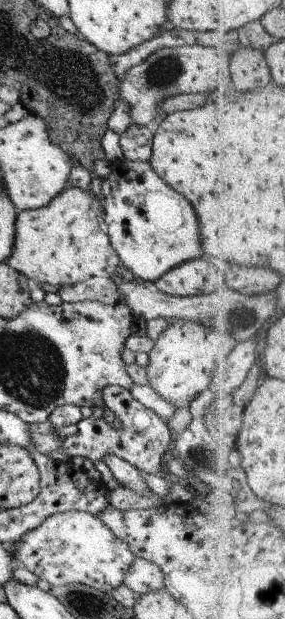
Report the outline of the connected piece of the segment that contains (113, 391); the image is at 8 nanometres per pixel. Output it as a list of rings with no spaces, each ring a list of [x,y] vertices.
[[[108,385],[101,390],[103,405],[111,410],[120,421],[121,426],[110,428],[103,420],[88,417],[80,419],[75,424],[75,433],[67,436],[60,444],[63,452],[68,456],[80,456],[88,460],[102,460],[104,456],[114,455],[128,462],[137,470],[146,474],[155,474],[160,469],[160,458],[168,450],[169,428],[155,412],[142,406],[131,394],[118,385]]]

